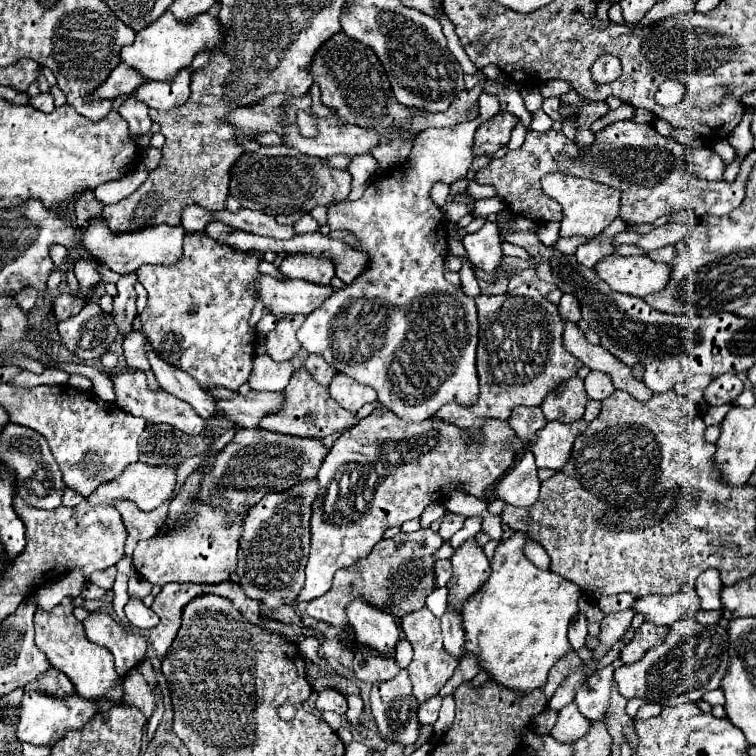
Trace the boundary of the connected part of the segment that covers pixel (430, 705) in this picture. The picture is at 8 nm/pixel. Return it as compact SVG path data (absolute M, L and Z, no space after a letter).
M431 697L427 699L425 703L419 705L419 723L421 725L427 725L427 723L435 723L437 721L437 715L439 715L439 709L441 709L441 697Z

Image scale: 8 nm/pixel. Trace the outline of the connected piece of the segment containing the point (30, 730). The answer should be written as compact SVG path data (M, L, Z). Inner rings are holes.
M27 691L21 701L21 721L17 729L17 737L23 743L33 743L33 745L49 745L53 747L55 741L61 741L67 731L79 731L91 717L95 717L99 711L97 701L85 701L77 693L69 697L69 705L63 699L49 697L39 691Z

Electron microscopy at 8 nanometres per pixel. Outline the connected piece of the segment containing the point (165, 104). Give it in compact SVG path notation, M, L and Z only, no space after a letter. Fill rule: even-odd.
M183 69L173 81L147 81L135 93L137 99L153 109L173 109L187 101L189 97L189 71Z

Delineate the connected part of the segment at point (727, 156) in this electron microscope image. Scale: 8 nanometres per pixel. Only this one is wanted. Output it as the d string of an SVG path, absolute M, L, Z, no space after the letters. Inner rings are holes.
M719 139L719 141L715 141L715 143L713 143L713 149L719 153L719 157L723 157L725 167L727 167L729 163L733 163L733 159L737 157L735 149L729 145L729 141L727 141L727 139Z

